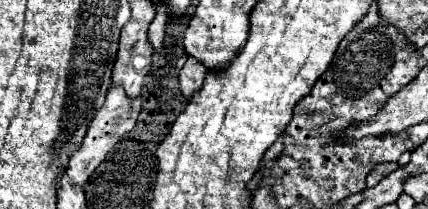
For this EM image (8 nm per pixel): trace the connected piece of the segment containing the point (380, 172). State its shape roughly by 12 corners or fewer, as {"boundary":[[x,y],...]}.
{"boundary":[[379,164],[367,176],[367,186],[375,186],[393,172],[395,164]]}

